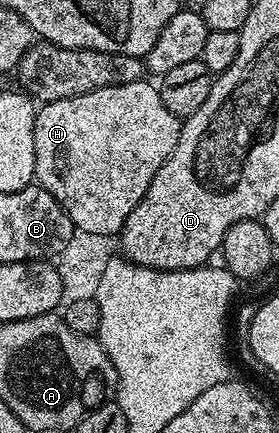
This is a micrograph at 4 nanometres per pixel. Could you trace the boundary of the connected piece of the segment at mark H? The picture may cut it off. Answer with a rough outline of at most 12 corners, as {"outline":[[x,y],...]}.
{"outline":[[145,79],[50,101],[34,181],[115,238],[178,143]]}

